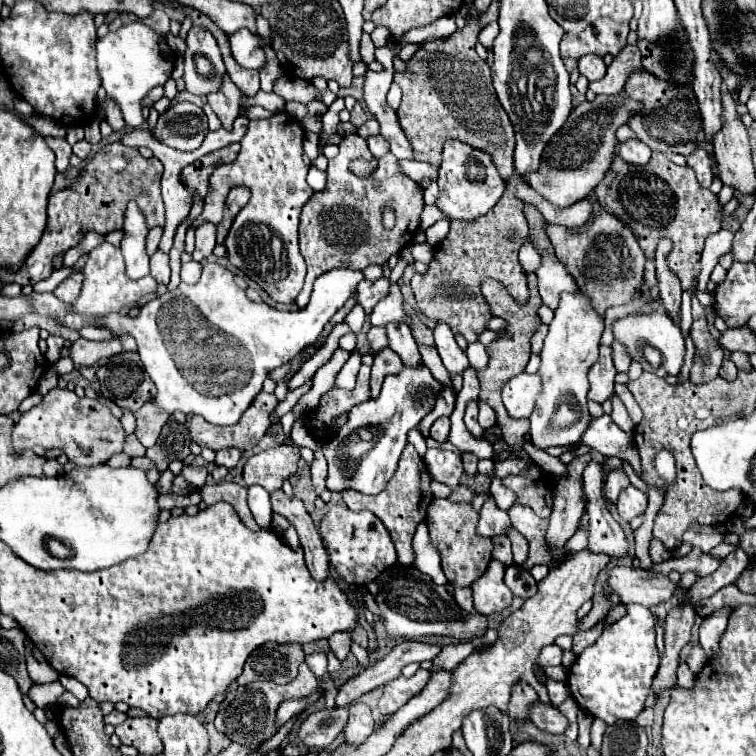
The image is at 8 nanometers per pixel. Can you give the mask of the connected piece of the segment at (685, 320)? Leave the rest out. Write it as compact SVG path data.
M683 291L681 302L681 323L680 328L683 337L687 337L693 323L692 307L691 307L691 292Z

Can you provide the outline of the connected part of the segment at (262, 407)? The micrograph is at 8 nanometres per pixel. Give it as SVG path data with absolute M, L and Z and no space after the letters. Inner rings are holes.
M260 392L254 398L254 404L242 414L238 424L232 426L214 426L208 424L202 416L190 418L190 436L200 446L208 446L212 450L220 448L240 448L250 450L258 444L258 440L270 428L270 412L278 406L278 398L268 392Z

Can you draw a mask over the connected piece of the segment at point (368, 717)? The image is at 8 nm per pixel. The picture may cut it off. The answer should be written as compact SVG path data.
M366 704L350 706L350 720L344 728L346 742L360 744L362 740L366 740L366 736L370 736L372 728L374 728L374 720L372 720L372 712Z

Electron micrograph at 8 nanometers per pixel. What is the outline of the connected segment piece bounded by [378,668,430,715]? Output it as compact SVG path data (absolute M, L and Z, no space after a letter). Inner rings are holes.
M418 670L412 678L396 678L384 686L384 694L378 703L378 710L381 714L392 714L402 707L412 696L416 696L426 682L430 680L428 670Z

